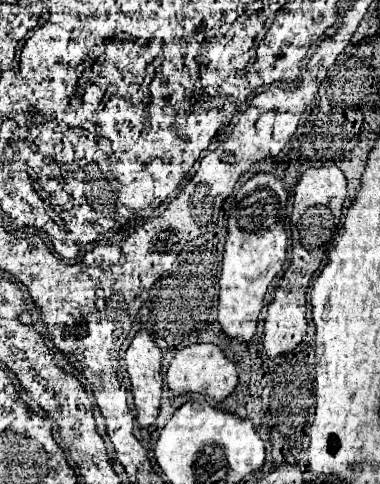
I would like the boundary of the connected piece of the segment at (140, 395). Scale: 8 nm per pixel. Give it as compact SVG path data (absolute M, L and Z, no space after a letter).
M142 330L126 350L126 370L132 382L136 420L142 428L154 424L162 396L162 350L154 338Z

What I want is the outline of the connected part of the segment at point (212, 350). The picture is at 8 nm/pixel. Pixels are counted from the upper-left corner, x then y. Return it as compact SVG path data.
M198 342L174 354L170 368L166 372L166 382L174 396L184 394L184 392L204 392L216 402L222 402L234 390L238 382L238 374L236 374L236 364L224 354L220 346L210 344L210 342Z

